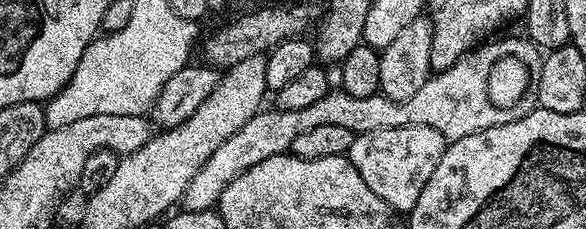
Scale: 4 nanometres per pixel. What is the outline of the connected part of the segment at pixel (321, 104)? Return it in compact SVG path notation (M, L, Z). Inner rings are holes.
M527 37L487 43L477 46L445 71L429 74L422 89L406 97L406 101L394 101L381 94L352 97L350 93L332 89L326 97L314 101L314 105L306 109L261 109L257 115L250 117L250 121L246 121L246 125L242 125L242 129L238 129L238 133L234 133L234 137L222 141L206 165L194 173L194 181L190 181L182 200L183 210L206 211L215 208L227 183L258 165L258 161L266 161L266 157L291 152L294 137L318 125L342 125L342 129L350 129L354 133L426 125L430 129L438 129L445 140L451 141L526 117L526 113L535 111L538 106L541 48Z

